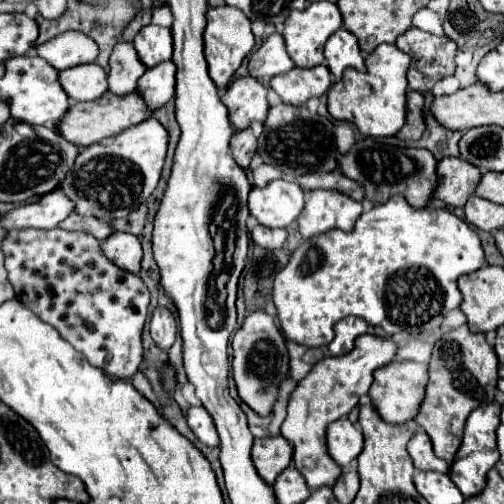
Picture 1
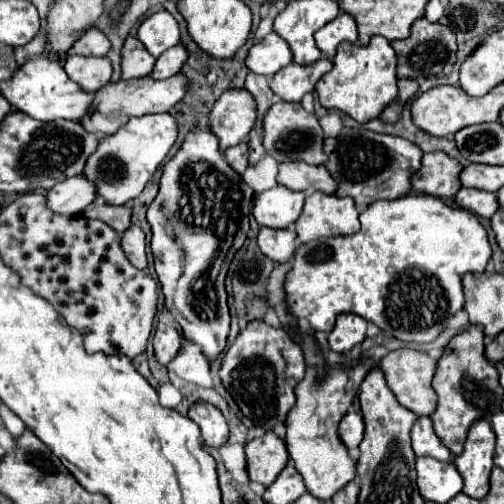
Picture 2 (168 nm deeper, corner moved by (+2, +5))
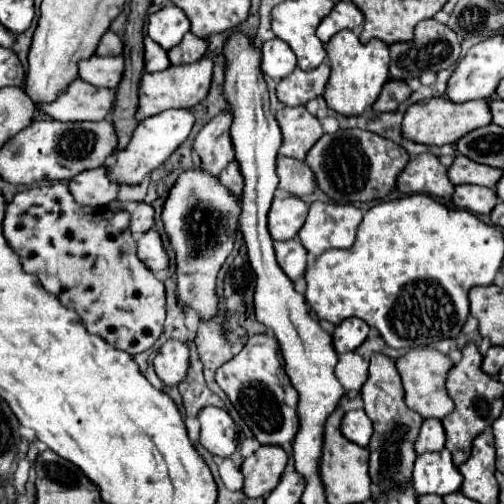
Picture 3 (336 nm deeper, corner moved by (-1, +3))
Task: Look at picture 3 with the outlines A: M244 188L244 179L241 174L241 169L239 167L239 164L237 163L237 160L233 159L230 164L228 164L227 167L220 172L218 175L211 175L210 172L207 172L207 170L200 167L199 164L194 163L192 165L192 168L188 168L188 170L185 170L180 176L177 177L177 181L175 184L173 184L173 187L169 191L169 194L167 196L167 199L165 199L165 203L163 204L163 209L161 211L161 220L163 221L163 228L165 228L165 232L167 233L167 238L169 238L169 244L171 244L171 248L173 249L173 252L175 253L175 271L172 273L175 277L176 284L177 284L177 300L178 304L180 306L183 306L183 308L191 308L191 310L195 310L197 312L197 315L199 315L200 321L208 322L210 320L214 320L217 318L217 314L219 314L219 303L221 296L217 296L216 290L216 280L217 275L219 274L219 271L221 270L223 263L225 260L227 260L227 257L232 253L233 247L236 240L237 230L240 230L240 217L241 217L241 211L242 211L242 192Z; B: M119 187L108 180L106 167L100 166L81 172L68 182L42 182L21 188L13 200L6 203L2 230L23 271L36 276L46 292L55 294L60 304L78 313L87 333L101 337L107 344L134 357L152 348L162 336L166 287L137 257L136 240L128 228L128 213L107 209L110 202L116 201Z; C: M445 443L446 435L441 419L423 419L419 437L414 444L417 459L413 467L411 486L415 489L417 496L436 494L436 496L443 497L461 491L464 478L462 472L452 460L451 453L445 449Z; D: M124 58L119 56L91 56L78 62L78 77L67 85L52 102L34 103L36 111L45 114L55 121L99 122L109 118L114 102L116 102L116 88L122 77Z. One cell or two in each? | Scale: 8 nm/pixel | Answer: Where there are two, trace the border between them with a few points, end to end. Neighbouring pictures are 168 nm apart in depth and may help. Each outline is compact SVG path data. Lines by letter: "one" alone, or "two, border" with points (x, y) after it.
A: two, border (218, 175), (218, 179), (224, 185), (237, 195), (241, 195)
B: two, border (67, 182), (67, 190), (76, 203), (84, 206), (101, 206), (106, 208)
C: two, border (444, 448), (440, 451), (427, 451), (417, 455)
D: two, border (77, 77), (100, 87), (115, 89)

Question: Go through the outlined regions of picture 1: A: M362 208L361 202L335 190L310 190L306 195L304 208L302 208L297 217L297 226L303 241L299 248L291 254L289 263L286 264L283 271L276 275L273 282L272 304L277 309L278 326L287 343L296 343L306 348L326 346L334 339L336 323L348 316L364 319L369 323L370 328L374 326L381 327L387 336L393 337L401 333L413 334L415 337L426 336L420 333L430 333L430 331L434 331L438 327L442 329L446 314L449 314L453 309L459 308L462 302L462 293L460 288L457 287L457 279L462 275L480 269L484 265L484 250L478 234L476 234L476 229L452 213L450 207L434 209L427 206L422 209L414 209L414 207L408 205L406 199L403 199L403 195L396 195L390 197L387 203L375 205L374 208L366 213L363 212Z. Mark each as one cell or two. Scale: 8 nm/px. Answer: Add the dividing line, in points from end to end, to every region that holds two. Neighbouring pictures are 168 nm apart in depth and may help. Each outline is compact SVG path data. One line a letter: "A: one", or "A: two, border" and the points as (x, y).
A: two, border (362, 211), (349, 230), (334, 227), (303, 241)

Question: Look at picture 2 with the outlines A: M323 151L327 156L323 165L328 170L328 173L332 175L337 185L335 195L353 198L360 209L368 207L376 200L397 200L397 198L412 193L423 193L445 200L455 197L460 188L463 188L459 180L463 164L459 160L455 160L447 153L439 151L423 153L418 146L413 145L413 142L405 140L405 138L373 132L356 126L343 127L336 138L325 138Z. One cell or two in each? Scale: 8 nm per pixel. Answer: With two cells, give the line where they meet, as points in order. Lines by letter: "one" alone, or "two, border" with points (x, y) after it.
A: two, border (423, 153), (420, 166), (410, 177), (410, 190), (412, 192)

